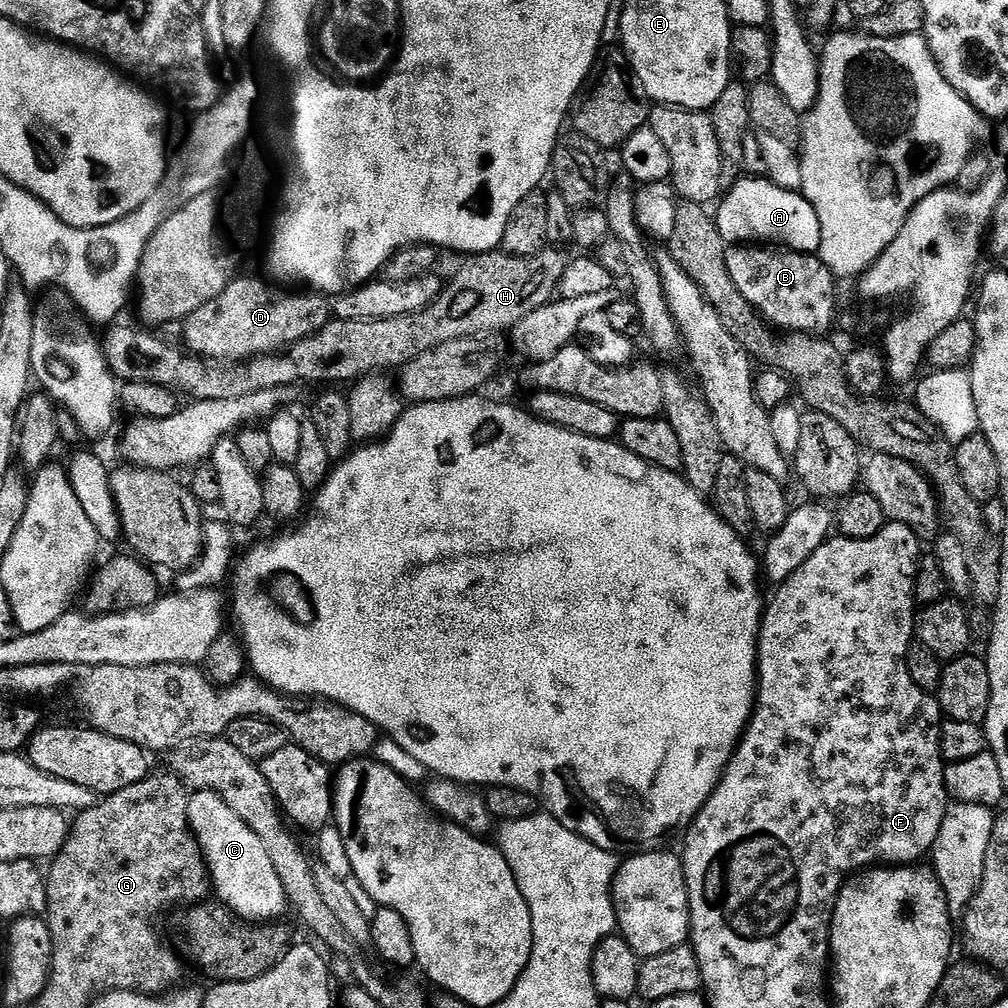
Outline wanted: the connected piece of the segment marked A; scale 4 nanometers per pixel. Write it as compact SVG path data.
M741 178L723 193L719 204L720 209L715 209L714 219L725 245L752 246L759 242L792 252L819 253L822 222L818 222L814 206L799 191L786 190L767 178Z

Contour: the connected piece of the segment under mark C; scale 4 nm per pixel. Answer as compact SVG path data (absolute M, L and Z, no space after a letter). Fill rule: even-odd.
M193 791L188 798L188 823L200 844L200 851L204 853L210 884L219 903L240 919L253 922L276 922L283 917L280 915L284 911L289 911L290 903L282 878L278 878L274 871L274 862L270 862L262 838L258 838L258 834L254 834L254 830L250 830L250 826L226 806L222 797L215 792Z

